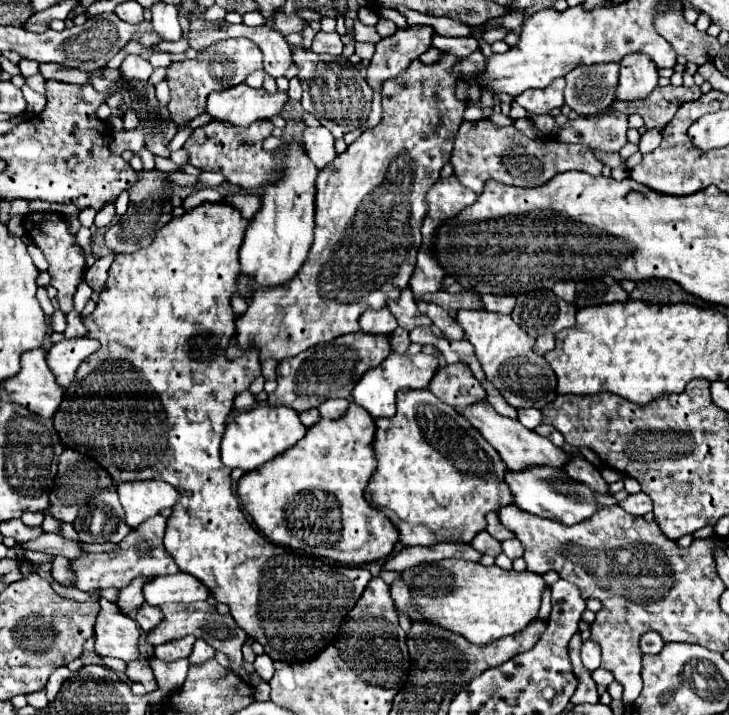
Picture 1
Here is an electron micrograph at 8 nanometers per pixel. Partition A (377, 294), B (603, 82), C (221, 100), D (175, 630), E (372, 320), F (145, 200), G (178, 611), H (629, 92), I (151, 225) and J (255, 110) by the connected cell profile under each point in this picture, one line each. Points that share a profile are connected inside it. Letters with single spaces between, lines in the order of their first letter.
A
B
C J
D G
E
F I
H

